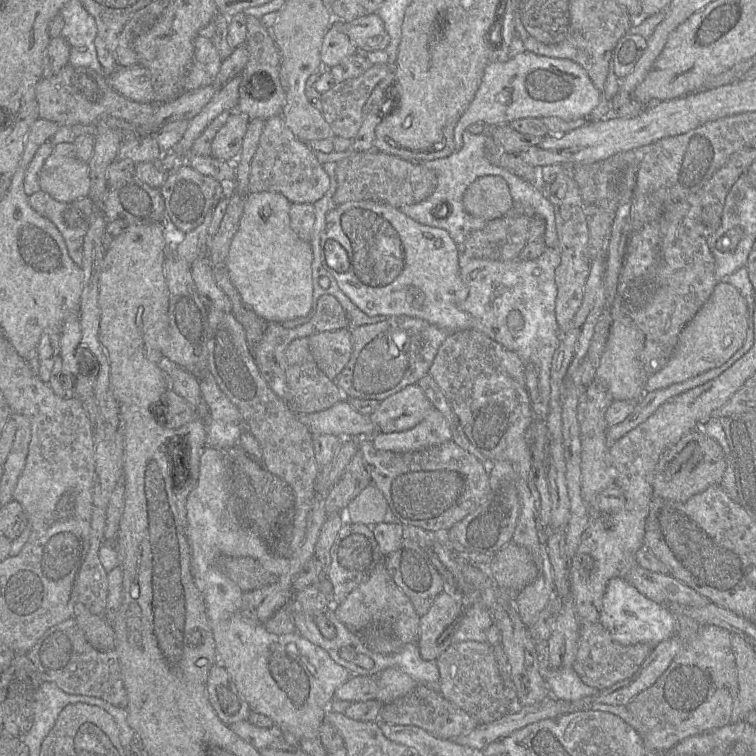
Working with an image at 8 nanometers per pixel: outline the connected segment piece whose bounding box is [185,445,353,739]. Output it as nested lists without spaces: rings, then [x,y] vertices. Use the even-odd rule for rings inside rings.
[[[205,446],[200,455],[196,486],[187,496],[187,539],[191,549],[191,573],[203,595],[218,662],[229,673],[252,712],[269,717],[276,729],[297,739],[317,739],[323,718],[337,688],[353,675],[335,663],[321,647],[297,631],[277,635],[240,611],[244,592],[217,567],[221,556],[251,557],[275,576],[285,573],[289,561],[274,557],[259,535],[232,511],[231,462],[225,451]]]

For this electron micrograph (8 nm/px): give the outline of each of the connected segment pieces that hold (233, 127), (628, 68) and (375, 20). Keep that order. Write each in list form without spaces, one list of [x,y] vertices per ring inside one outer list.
[[[238,110],[232,112],[212,142],[211,155],[219,160],[233,161],[238,159],[243,139],[251,121],[249,116],[243,112]]]
[[[626,33],[613,50],[611,61],[616,76],[624,79],[634,68],[647,48],[647,40],[640,35]]]
[[[378,13],[366,14],[353,21],[343,22],[341,29],[362,52],[384,50],[390,42],[390,36]]]

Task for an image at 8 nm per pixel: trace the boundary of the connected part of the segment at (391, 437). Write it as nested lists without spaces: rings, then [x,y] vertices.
[[[435,407],[415,427],[401,432],[376,433],[372,438],[377,450],[410,452],[439,445],[451,440],[445,417]]]

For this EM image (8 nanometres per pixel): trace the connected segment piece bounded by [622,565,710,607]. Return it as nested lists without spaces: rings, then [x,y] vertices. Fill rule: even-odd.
[[[635,565],[623,578],[649,599],[661,604],[678,603],[702,607],[710,600],[669,574],[649,571]]]

